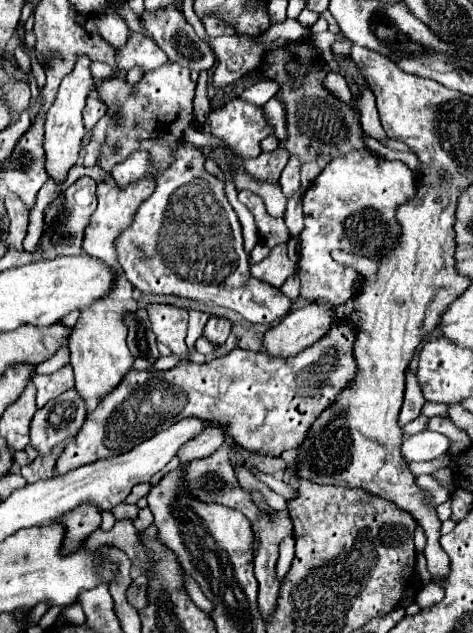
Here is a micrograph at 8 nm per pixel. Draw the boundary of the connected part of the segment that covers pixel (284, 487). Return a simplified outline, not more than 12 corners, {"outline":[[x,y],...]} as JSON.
{"outline":[[247,468],[260,481],[264,482],[286,500],[298,497],[293,485],[285,484],[274,475],[264,474]]}

